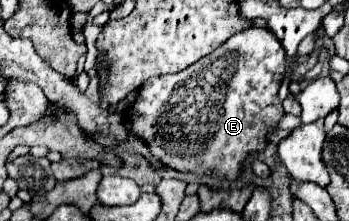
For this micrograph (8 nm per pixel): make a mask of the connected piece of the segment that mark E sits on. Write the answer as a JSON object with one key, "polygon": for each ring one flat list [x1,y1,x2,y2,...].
{"polygon":[[246,28,234,38,228,38,218,50,194,62,178,74,166,74,148,78,136,90,134,104,124,110,124,118,130,122,130,132,146,142,150,154,164,166,178,172,210,174,216,178,236,180,242,174,242,162,260,150,268,142,268,134,278,128,284,116,278,88,284,76,284,48,278,38,266,28]]}

